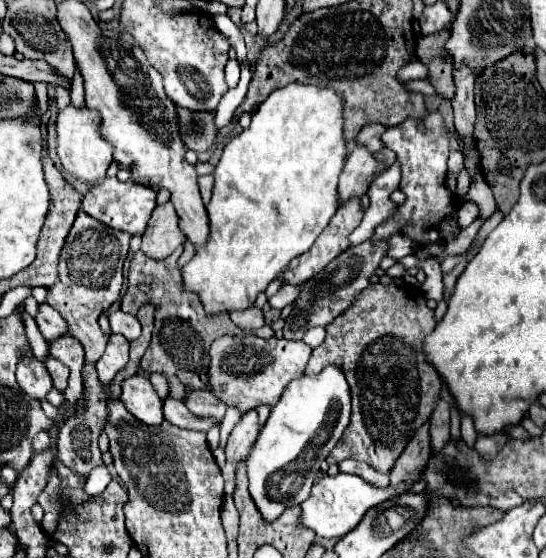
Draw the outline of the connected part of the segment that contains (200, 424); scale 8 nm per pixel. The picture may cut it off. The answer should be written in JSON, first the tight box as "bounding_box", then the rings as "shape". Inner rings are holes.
{"bounding_box":[164,397,220,431],"shape":[[[172,397],[164,401],[164,417],[178,427],[190,427],[198,431],[208,431],[212,425],[220,425],[220,421],[214,417],[198,417],[190,413],[182,401],[176,401]]]}

